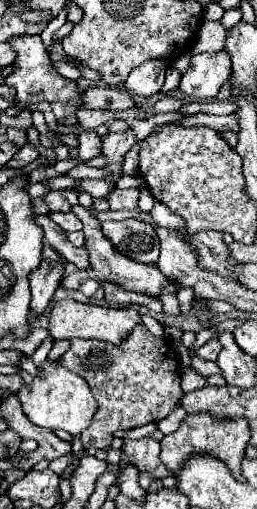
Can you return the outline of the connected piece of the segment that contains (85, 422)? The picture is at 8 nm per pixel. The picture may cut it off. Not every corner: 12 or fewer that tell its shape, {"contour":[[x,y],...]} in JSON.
{"contour":[[47,359],[17,391],[33,425],[79,435],[97,403],[85,379]]}

